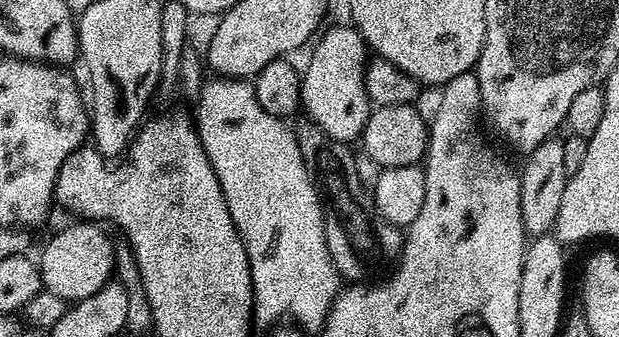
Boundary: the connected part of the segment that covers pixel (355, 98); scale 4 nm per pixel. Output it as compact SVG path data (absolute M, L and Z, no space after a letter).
M353 25L334 26L322 39L313 43L314 51L310 54L310 63L302 76L301 109L313 125L319 126L326 133L327 139L338 144L350 144L361 135L366 121L372 113L372 103L364 88L368 47L362 35Z

